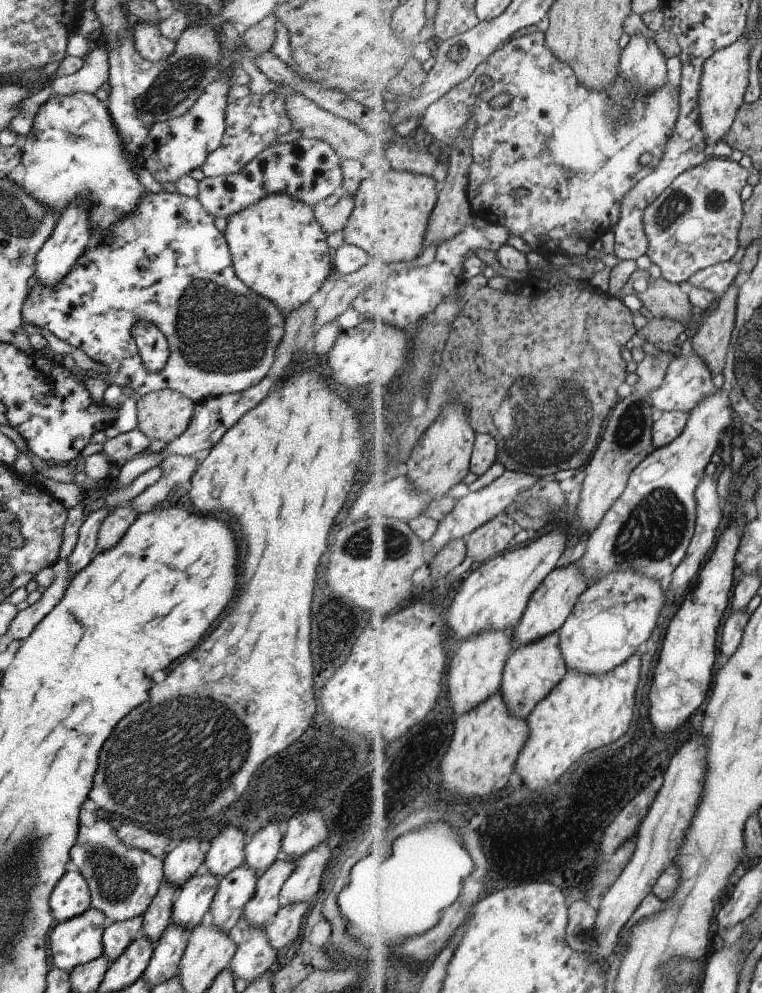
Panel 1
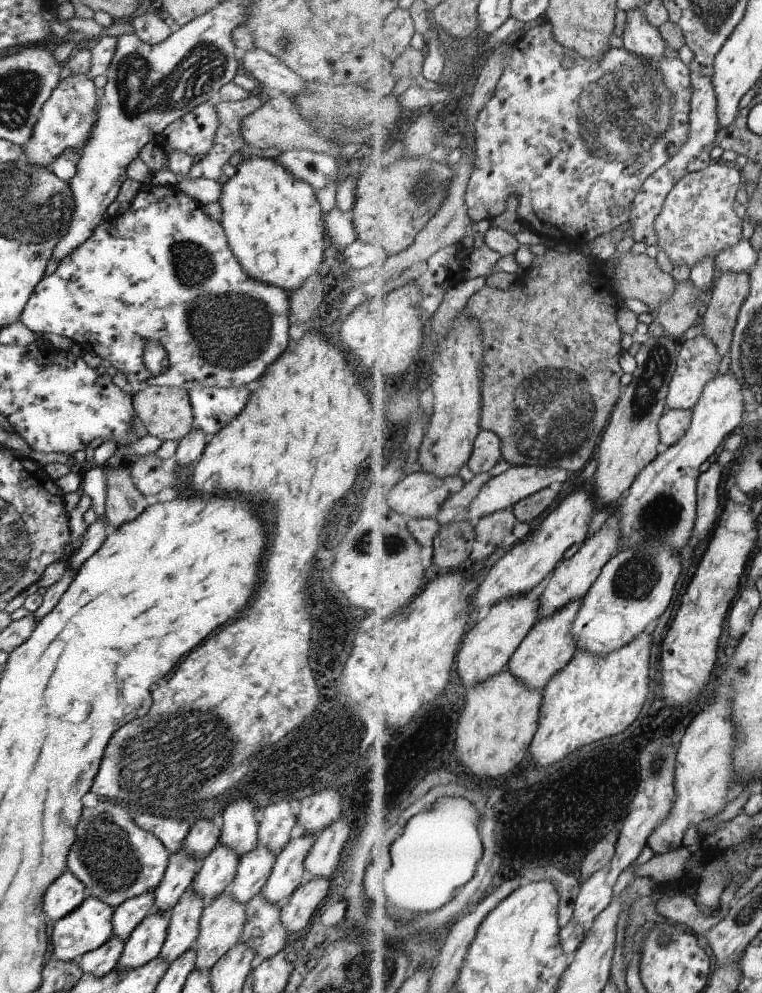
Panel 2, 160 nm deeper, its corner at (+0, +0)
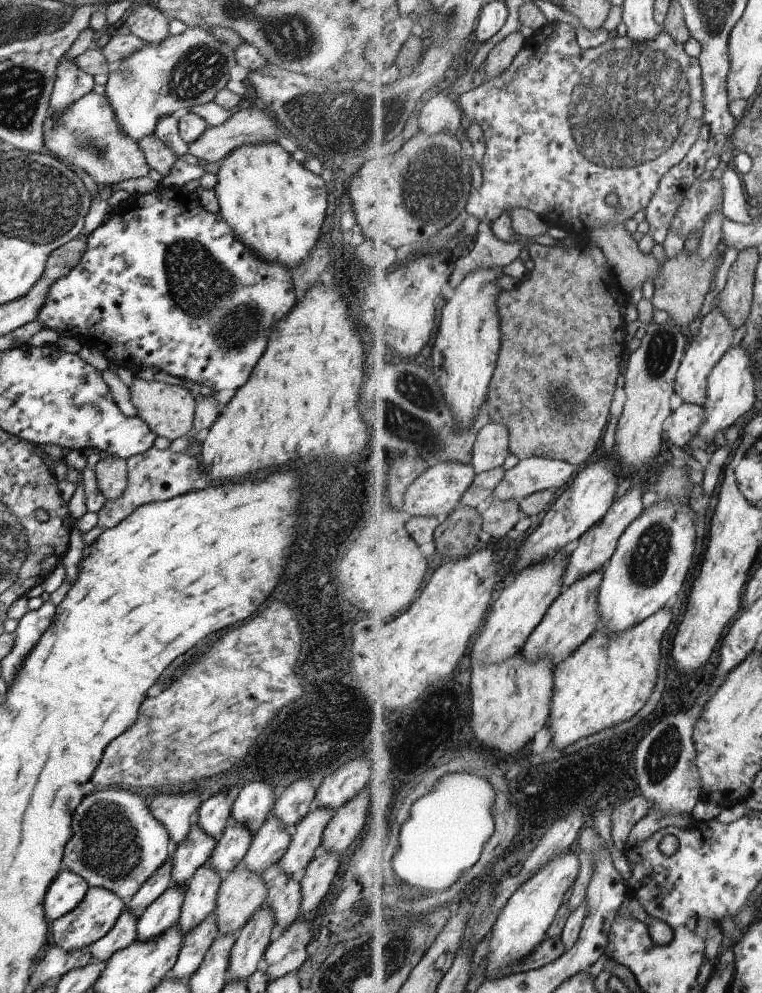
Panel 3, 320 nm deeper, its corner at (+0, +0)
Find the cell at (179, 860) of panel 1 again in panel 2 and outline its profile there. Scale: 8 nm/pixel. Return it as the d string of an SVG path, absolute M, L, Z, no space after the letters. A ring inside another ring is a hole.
M199 818L189 828L181 849L201 862L218 844L219 835L220 828L215 827L211 819Z

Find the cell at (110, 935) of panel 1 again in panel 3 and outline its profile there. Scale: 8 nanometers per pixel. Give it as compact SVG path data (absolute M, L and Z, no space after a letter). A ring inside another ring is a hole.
M171 842L168 844L170 853L167 856L167 860L161 864L161 868L157 868L155 874L151 874L151 877L143 882L138 892L129 901L125 902L124 906L129 908L129 912L131 912L133 916L137 917L142 913L157 896L161 896L171 885L171 852L174 847L175 845Z

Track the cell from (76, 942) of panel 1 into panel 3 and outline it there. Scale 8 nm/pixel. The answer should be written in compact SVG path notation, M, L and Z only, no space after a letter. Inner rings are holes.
M89 887L81 902L65 915L51 921L51 940L53 946L59 946L59 950L81 949L100 940L113 927L117 918L123 912L125 902L121 901L109 890Z

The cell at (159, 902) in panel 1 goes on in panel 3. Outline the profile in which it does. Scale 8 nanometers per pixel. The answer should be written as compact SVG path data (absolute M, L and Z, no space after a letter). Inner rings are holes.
M194 814L187 836L171 852L171 884L183 889L192 878L193 872L209 859L215 844L216 839L201 832Z

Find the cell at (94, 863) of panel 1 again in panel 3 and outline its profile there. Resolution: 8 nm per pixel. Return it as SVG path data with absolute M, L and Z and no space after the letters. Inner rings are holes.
M109 788L85 796L73 812L71 828L73 836L63 850L61 868L81 876L88 887L113 892L123 902L139 891L170 853L167 830L149 814L143 796L127 790Z

